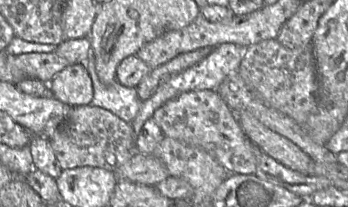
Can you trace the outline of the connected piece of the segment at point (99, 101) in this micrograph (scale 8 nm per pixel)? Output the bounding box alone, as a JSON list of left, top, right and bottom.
[85,53,143,123]

